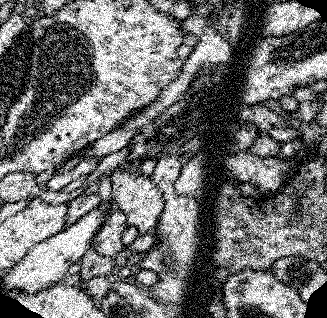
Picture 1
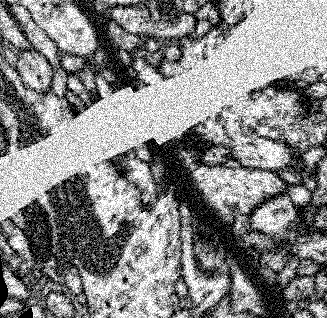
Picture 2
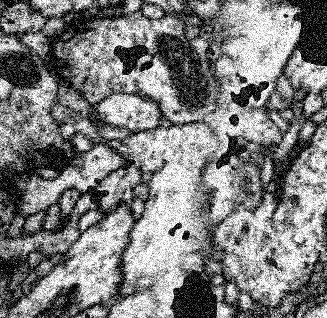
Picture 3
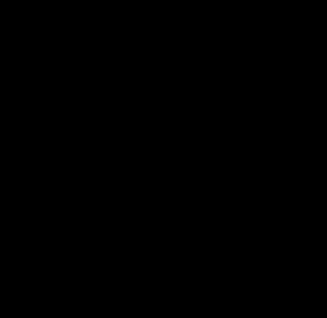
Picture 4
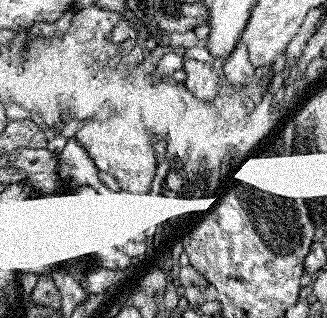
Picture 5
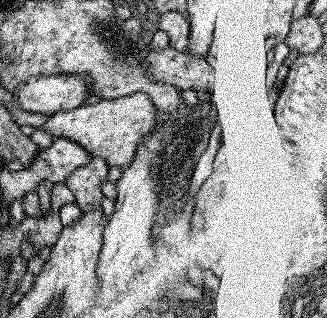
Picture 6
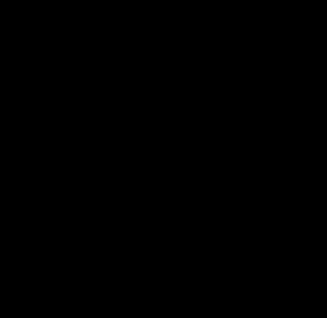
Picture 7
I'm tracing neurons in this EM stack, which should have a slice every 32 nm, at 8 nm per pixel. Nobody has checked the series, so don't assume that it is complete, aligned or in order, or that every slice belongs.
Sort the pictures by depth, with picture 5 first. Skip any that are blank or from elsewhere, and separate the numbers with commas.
5, 2, 1, 6, 3

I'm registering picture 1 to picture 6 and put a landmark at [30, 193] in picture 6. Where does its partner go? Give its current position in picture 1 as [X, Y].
[255, 155]

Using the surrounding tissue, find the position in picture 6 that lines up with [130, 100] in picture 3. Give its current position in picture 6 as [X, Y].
[46, 80]

